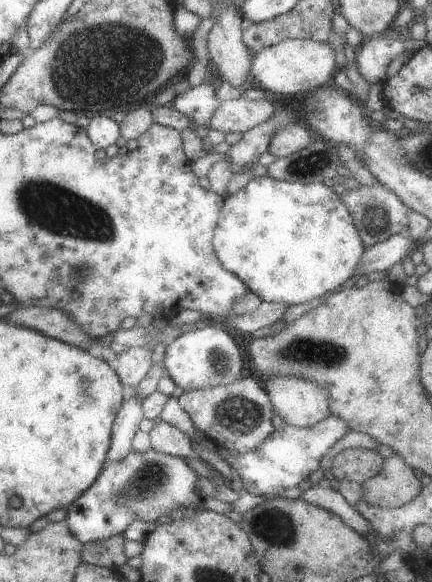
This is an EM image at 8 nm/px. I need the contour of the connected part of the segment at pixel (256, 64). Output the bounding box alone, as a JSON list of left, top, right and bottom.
[247,39,335,97]

